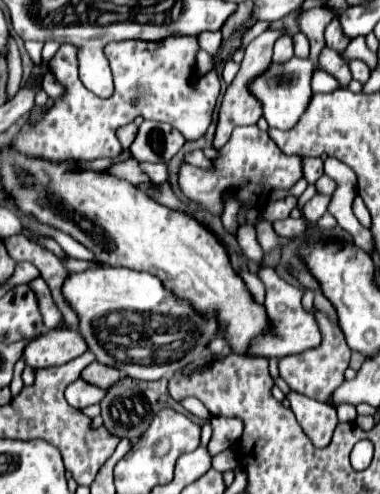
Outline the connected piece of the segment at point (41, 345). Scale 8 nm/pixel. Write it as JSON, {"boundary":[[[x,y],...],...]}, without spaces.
{"boundary":[[[57,329],[41,335],[25,347],[23,359],[29,367],[53,367],[65,365],[67,361],[87,351],[85,339],[77,329]]]}

